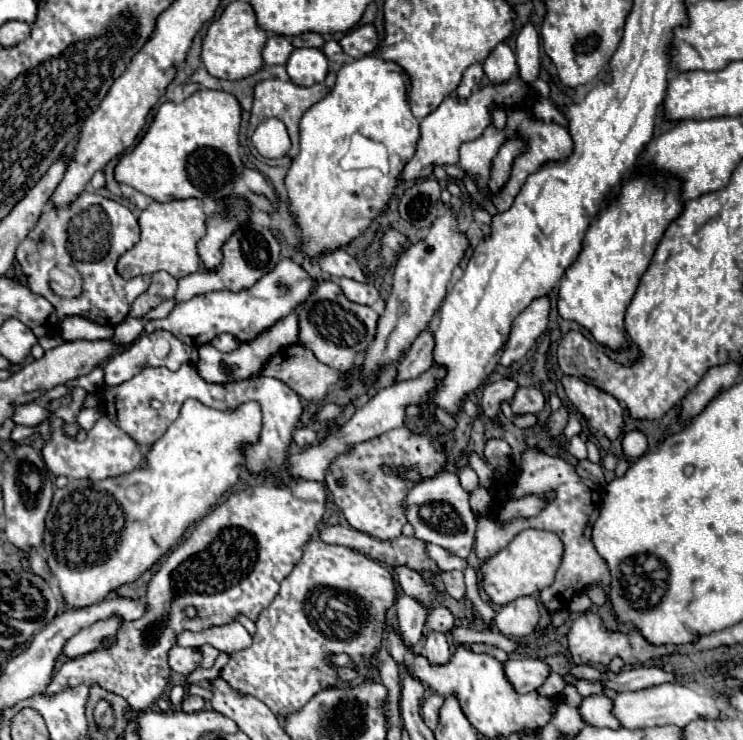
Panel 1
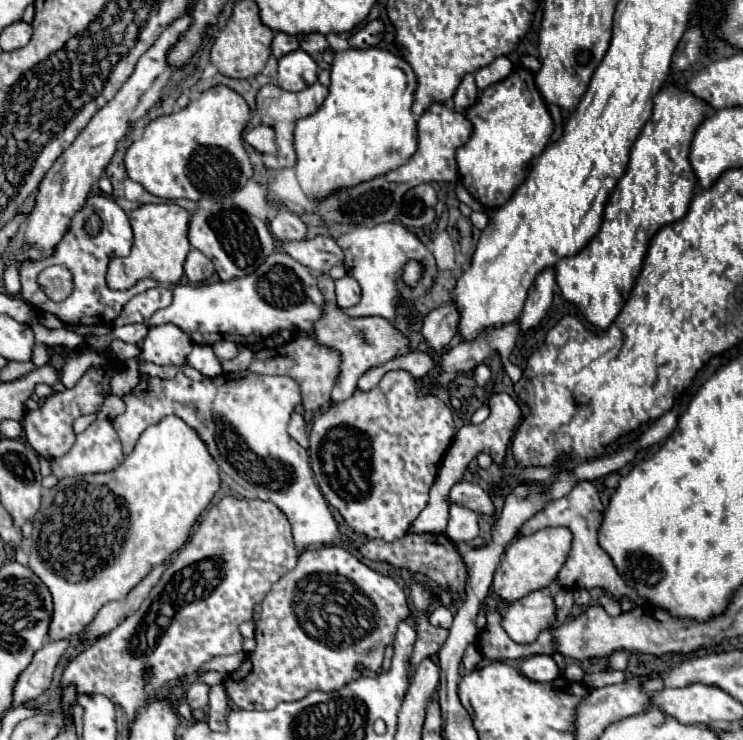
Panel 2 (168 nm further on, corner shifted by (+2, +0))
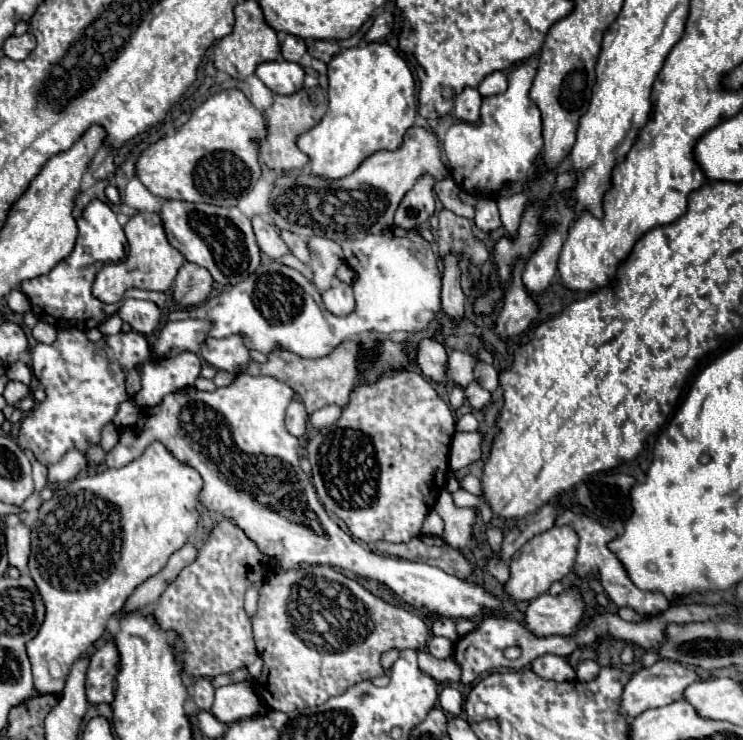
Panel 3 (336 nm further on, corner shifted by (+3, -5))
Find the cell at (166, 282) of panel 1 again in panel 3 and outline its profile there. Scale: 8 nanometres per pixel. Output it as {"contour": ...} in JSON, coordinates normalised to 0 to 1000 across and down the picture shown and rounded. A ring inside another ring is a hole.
{"contour":[[[171,404],[157,423],[168,436],[176,439],[179,447],[192,453],[206,450],[217,431],[217,420],[209,409],[187,407],[187,404]]]}

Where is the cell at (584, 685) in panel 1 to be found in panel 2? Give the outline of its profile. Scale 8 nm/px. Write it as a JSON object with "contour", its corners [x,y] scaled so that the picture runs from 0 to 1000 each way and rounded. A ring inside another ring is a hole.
{"contour":[[[826,881],[818,892],[818,905],[843,905],[845,897],[845,884],[843,881]]]}

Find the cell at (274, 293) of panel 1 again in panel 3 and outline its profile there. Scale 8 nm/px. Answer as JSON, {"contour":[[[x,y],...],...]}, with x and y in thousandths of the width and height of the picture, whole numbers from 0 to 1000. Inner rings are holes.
{"contour":[[[529,307],[529,309],[521,309],[507,318],[497,315],[489,323],[464,326],[459,331],[464,339],[467,358],[472,358],[480,369],[480,377],[475,380],[475,396],[478,396],[480,415],[467,428],[448,428],[437,418],[432,399],[427,396],[427,388],[421,382],[416,382],[413,377],[408,377],[408,372],[402,366],[384,361],[381,355],[359,350],[346,361],[346,366],[341,372],[335,372],[335,377],[308,388],[306,393],[300,393],[292,401],[281,401],[271,415],[260,415],[254,420],[233,420],[227,426],[227,434],[252,431],[252,428],[281,431],[281,434],[287,434],[287,445],[281,447],[284,455],[300,458],[314,450],[324,450],[330,455],[330,466],[335,472],[346,472],[351,477],[365,477],[370,472],[381,472],[381,474],[397,477],[402,482],[410,482],[410,485],[427,485],[427,482],[443,480],[456,464],[491,453],[491,450],[524,453],[532,447],[548,447],[548,450],[569,447],[594,423],[594,369],[585,355],[577,355],[577,353],[588,353],[588,350],[580,339],[580,331],[559,309],[545,312],[545,309]]]}

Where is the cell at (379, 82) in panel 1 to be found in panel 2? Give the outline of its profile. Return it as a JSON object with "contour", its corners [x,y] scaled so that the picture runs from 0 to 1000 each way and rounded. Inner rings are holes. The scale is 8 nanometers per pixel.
{"contour":[[[471,65],[452,70],[452,78],[447,84],[447,114],[441,132],[423,154],[404,159],[396,176],[396,197],[401,211],[398,241],[417,273],[431,273],[460,254],[476,254],[487,246],[517,238],[546,222],[557,211],[557,205],[563,203],[563,181],[552,143],[557,135],[560,114],[560,103],[549,84],[522,68]]]}

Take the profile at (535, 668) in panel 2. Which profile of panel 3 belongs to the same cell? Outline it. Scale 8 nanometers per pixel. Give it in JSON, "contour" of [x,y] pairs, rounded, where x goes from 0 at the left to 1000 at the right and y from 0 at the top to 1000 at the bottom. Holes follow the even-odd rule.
{"contour":[[[752,885],[723,888],[715,896],[715,904],[731,918],[742,918],[742,920],[752,920],[752,923],[774,918],[774,904],[769,901],[769,896],[760,888],[752,888]]]}

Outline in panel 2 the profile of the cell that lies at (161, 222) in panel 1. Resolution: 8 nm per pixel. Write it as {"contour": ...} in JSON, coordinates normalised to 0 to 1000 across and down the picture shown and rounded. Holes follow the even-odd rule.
{"contour":[[[231,273],[215,276],[194,276],[175,289],[175,303],[180,311],[178,341],[170,349],[151,349],[145,359],[143,381],[151,392],[170,392],[180,386],[191,376],[207,376],[215,384],[234,386],[248,373],[248,354],[256,341],[253,324],[253,303],[256,286]]]}

